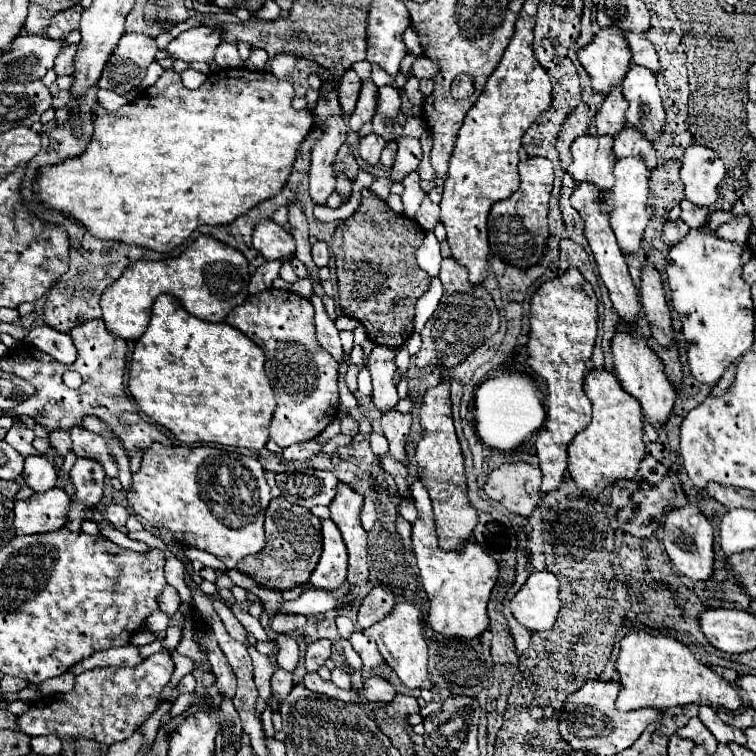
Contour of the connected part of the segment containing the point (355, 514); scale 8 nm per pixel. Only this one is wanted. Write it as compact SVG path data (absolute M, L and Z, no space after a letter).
M338 482L336 496L332 500L330 518L338 524L344 544L348 548L348 582L364 586L368 582L366 562L366 530L360 522L364 496L344 482Z

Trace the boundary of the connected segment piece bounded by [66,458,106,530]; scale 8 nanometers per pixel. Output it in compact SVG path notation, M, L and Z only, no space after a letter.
M78 458L74 468L70 470L70 478L76 488L76 498L72 500L66 528L78 530L84 520L84 508L92 508L102 498L102 486L106 472L98 460Z

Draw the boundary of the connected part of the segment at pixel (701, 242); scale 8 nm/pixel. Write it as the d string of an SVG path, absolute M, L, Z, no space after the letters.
M690 230L668 252L666 274L672 308L680 316L692 376L714 386L726 366L734 364L754 344L754 306L750 286L742 280L742 248L704 230Z

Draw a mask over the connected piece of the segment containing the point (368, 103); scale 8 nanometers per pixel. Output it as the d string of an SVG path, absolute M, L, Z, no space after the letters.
M364 80L362 88L360 88L360 96L358 96L358 104L354 114L350 116L350 130L358 132L362 128L364 122L374 118L376 112L376 104L378 104L378 86L372 80Z

